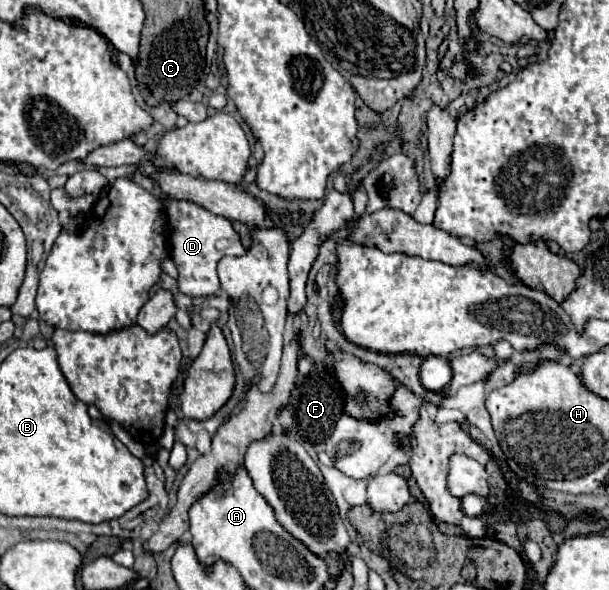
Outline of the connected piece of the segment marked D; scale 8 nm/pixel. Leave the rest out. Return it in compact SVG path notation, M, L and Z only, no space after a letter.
M162 200L170 224L170 258L178 266L178 290L186 296L212 296L218 292L220 282L216 266L222 256L242 256L246 250L240 244L230 220L216 216L196 204Z

